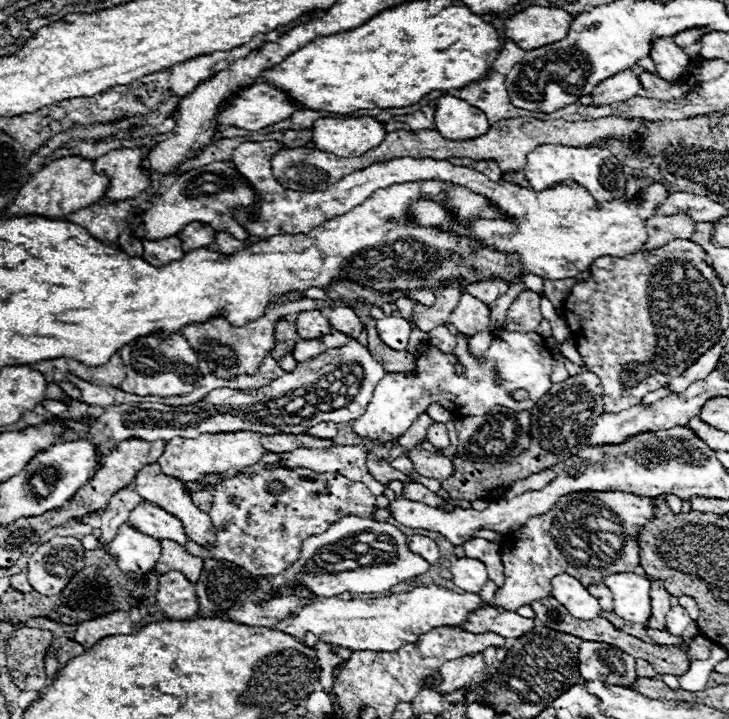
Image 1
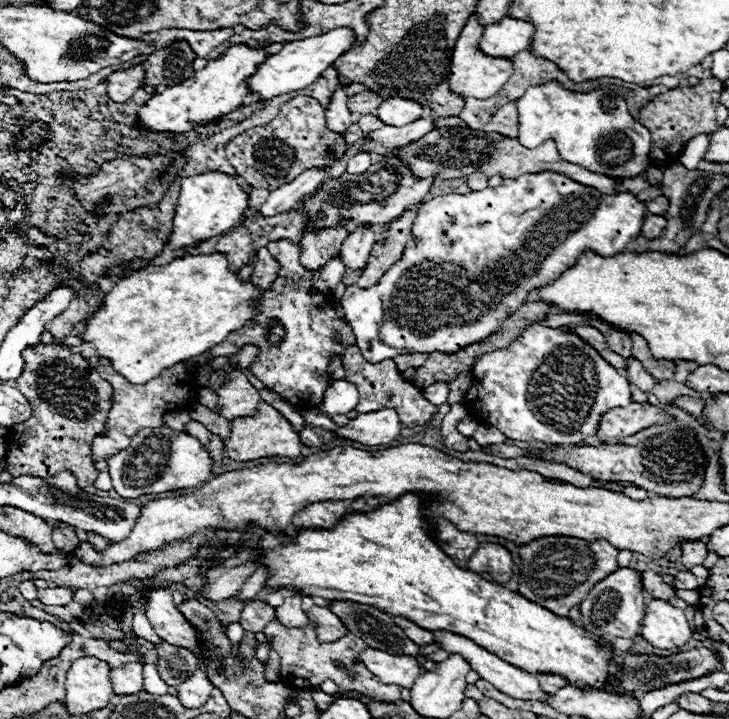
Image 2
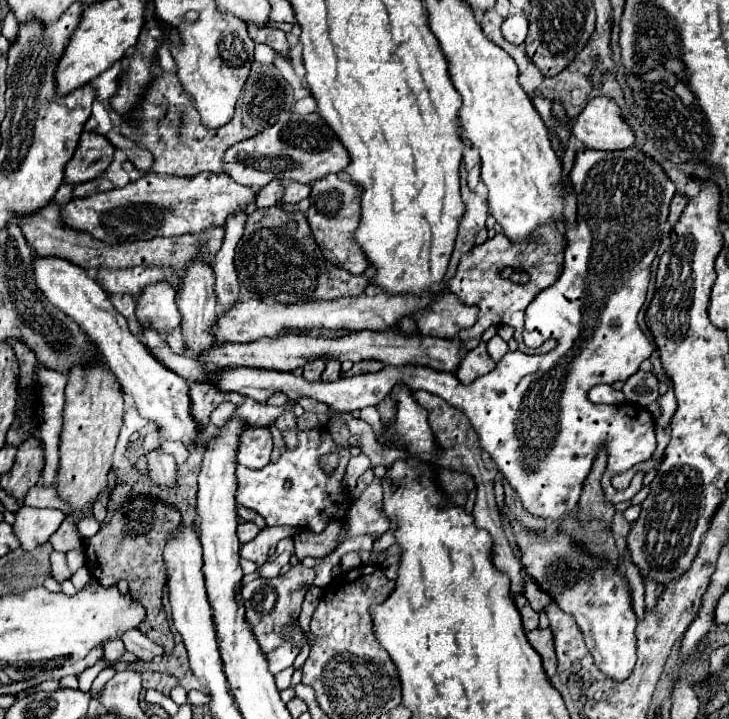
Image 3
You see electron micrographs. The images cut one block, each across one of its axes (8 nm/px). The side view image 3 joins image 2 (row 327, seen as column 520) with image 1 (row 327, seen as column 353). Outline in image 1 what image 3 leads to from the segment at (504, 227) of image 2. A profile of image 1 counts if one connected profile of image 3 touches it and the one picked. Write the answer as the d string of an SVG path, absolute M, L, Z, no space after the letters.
M384 316L382 320L376 322L376 328L378 328L378 336L382 338L382 342L386 346L390 346L392 350L406 350L408 348L412 328L404 318Z

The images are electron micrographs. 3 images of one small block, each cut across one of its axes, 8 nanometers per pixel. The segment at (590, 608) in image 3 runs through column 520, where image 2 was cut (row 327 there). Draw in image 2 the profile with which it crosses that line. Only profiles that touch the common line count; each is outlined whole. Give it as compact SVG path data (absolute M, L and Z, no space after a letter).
M530 324L506 350L484 354L472 370L472 386L466 392L466 408L478 422L492 424L510 440L546 442L546 444L578 444L598 432L600 418L612 408L624 408L632 402L630 382L610 366L596 348L572 332L550 328L546 324Z

